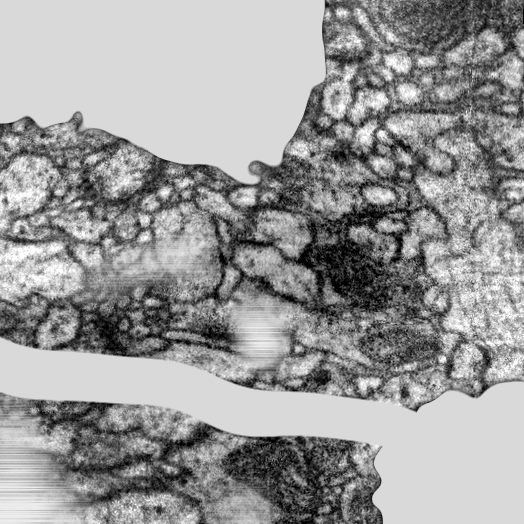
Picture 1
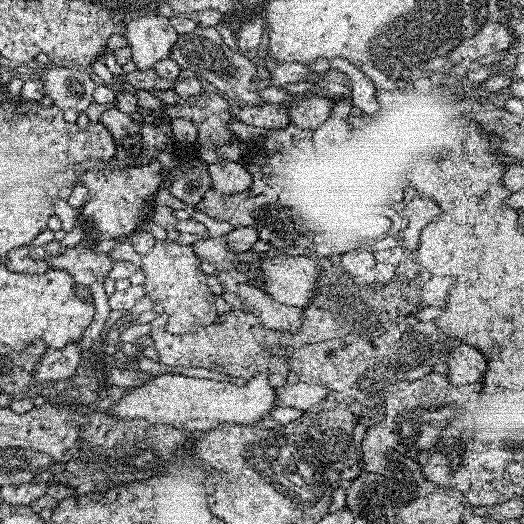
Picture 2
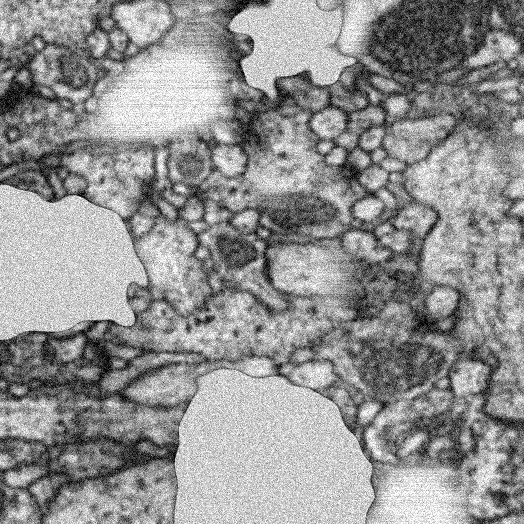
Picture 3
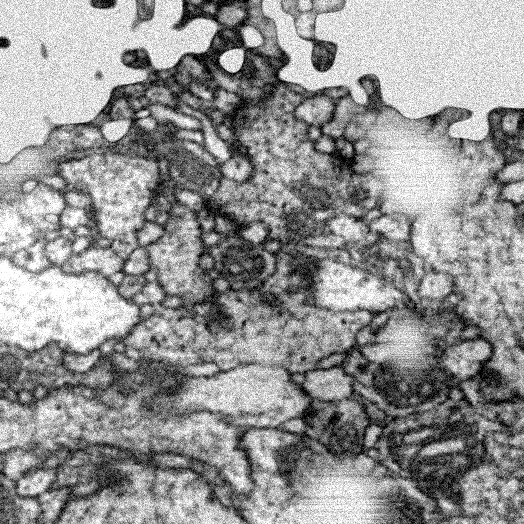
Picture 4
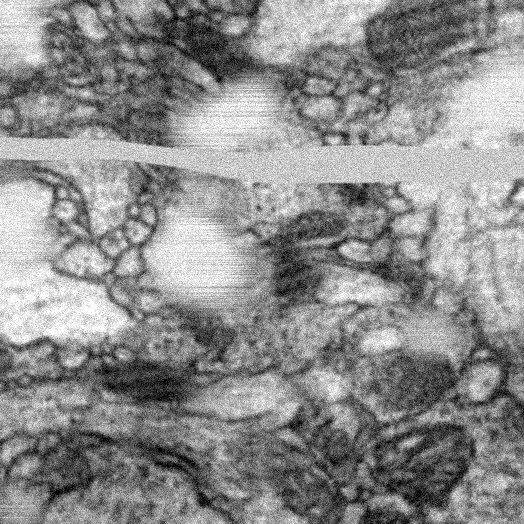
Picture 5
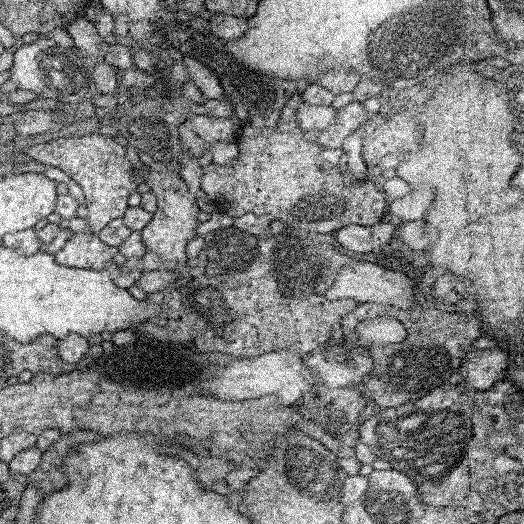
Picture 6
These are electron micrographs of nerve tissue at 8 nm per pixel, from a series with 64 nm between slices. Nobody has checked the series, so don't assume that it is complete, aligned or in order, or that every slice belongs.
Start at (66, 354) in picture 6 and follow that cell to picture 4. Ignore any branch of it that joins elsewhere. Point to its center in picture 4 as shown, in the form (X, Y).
(75, 363)

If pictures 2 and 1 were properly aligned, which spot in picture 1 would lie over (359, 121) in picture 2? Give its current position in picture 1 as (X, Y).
(365, 80)

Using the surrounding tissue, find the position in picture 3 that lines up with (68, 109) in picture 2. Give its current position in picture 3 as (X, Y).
(68, 95)

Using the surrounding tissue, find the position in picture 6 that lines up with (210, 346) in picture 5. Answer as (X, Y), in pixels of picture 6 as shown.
(210, 323)

